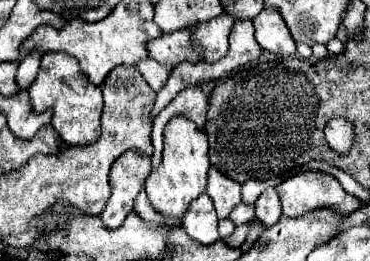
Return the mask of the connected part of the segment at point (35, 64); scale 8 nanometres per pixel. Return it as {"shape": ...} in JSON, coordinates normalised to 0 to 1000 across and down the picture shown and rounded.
{"shape":[[[84,199],[51,238],[43,314],[51,314],[57,337],[78,337],[78,330],[84,330],[84,314],[95,307],[95,284],[100,284],[100,268],[105,268],[105,238],[111,238],[105,199]]]}

